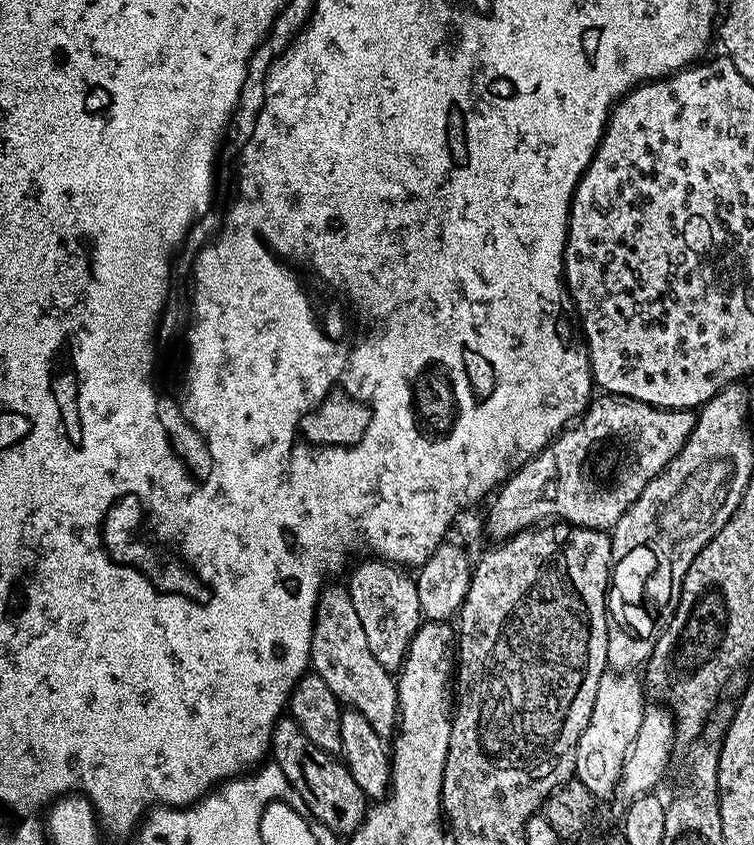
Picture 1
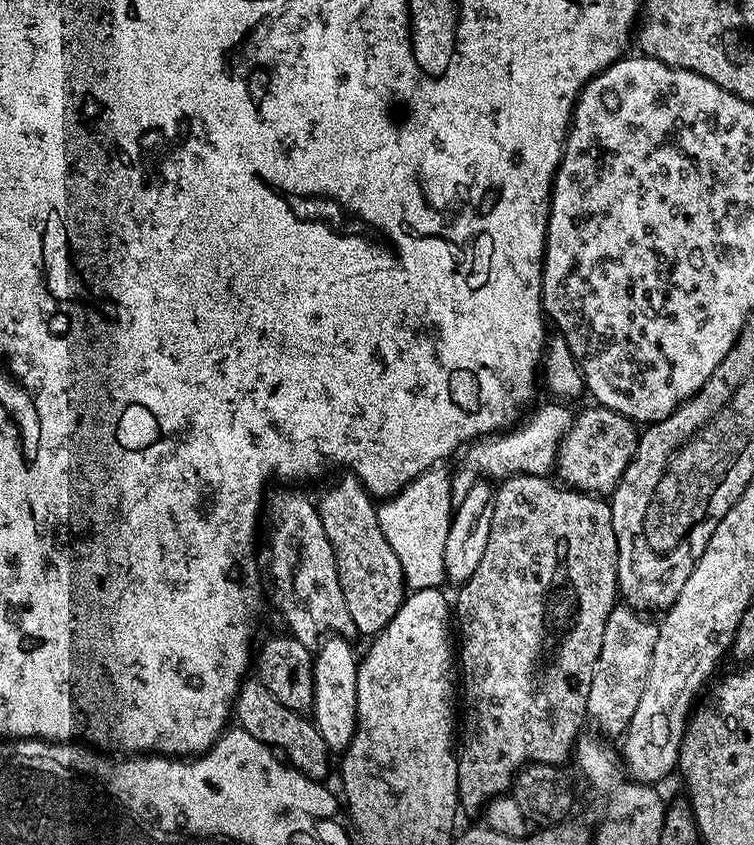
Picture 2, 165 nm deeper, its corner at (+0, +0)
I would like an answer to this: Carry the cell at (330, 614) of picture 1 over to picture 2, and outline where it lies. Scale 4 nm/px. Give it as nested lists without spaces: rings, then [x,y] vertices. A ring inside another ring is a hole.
[[[284,492],[281,496],[271,497],[270,508],[272,504],[272,520],[276,523],[276,529],[272,532],[272,537],[268,540],[268,568],[266,564],[266,572],[272,575],[272,600],[280,607],[280,612],[284,615],[284,620],[289,624],[290,635],[297,640],[302,642],[302,646],[306,646],[310,649],[317,649],[320,647],[322,641],[329,634],[335,634],[345,638],[352,638],[357,635],[356,627],[354,626],[354,618],[350,618],[350,609],[346,607],[346,598],[342,595],[342,582],[338,582],[338,566],[334,562],[334,550],[332,549],[332,543],[330,538],[326,538],[326,530],[322,527],[322,518],[318,514],[315,503],[310,499],[307,500],[300,492]]]

